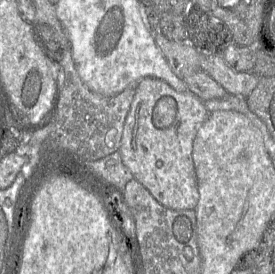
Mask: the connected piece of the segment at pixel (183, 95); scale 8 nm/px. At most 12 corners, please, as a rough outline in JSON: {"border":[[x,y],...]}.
{"border":[[145,77],[119,151],[173,210],[199,201],[193,142],[210,112]]}

